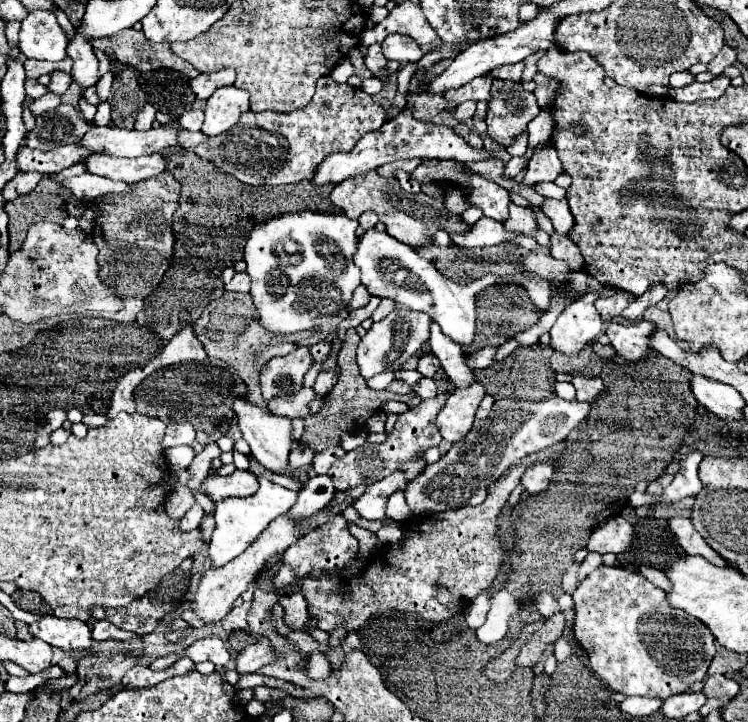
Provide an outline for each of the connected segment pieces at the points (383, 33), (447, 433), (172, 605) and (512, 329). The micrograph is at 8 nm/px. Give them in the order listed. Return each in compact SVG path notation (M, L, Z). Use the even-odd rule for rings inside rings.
M411 1L395 5L395 9L377 27L365 29L365 33L361 35L361 43L381 43L389 33L409 35L418 45L431 45L438 39L433 27L427 23L421 7Z
M471 383L469 387L457 387L445 401L443 409L437 415L437 427L443 435L443 439L457 443L459 439L465 439L465 435L471 431L475 411L485 397L485 389L481 383Z
M185 559L177 569L173 569L169 575L165 575L165 579L161 579L161 583L151 589L145 597L137 599L137 603L131 603L129 607L123 609L107 609L107 621L111 621L113 625L131 631L135 635L147 635L153 629L157 629L157 625L165 619L165 615L173 613L185 599L187 591L189 591L189 581L191 581L191 569L193 569L193 559Z
M493 285L483 289L477 295L477 341L473 341L469 353L487 345L505 343L515 333L535 325L539 321L539 315L541 309L535 307L535 303L527 297L527 291L521 285Z

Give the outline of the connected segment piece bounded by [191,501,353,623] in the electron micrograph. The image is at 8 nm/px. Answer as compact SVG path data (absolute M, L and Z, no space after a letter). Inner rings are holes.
M343 501L343 503L329 503L327 507L323 507L321 511L309 515L309 517L285 517L279 516L274 519L271 524L263 531L247 549L245 553L241 553L237 559L221 565L221 567L211 567L205 571L199 589L195 593L193 599L193 611L205 621L205 623L213 623L213 621L221 621L233 607L235 599L247 589L249 583L253 583L259 575L259 571L265 567L265 563L275 557L275 555L283 555L297 539L301 539L301 535L317 529L319 525L327 523L331 517L339 515L345 507L353 505L353 501Z

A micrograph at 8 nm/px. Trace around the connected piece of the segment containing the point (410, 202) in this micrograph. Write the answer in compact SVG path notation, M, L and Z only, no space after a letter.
M371 171L369 175L345 179L345 183L335 185L335 189L329 195L329 201L331 205L339 207L349 219L357 219L363 211L375 211L379 221L387 225L387 233L411 247L429 245L429 237L439 229L447 229L447 233L461 233L469 229L469 225L465 225L459 215L451 215L443 207L443 201L427 197L425 193L419 193L419 195L405 193L397 181L387 181L379 177L377 171Z

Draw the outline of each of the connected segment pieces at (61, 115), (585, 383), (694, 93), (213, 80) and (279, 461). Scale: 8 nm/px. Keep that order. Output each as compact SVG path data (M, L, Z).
M59 105L53 111L35 117L35 129L27 133L25 145L39 151L51 151L65 143L77 143L91 129L73 105Z
M575 375L571 383L577 389L577 401L587 401L587 403L591 403L595 397L599 397L599 393L605 389L605 383L601 377Z
M717 75L709 83L691 83L681 89L669 89L669 97L677 101L699 101L699 99L717 99L725 93L731 79L727 75Z
M221 69L217 73L201 73L191 81L191 89L199 99L211 97L211 93L219 87L233 85L235 83L235 71L233 69Z
M237 397L233 401L233 411L237 415L239 431L241 431L243 439L251 447L251 455L265 469L271 469L277 475L287 475L291 479L297 479L301 485L305 485L307 479L309 479L307 471L305 469L291 469L289 467L289 451L291 451L291 443L293 443L293 439L291 439L291 431L293 431L291 419L289 417L283 417L283 415L275 415L267 407L259 407L259 405L251 403L247 397Z

